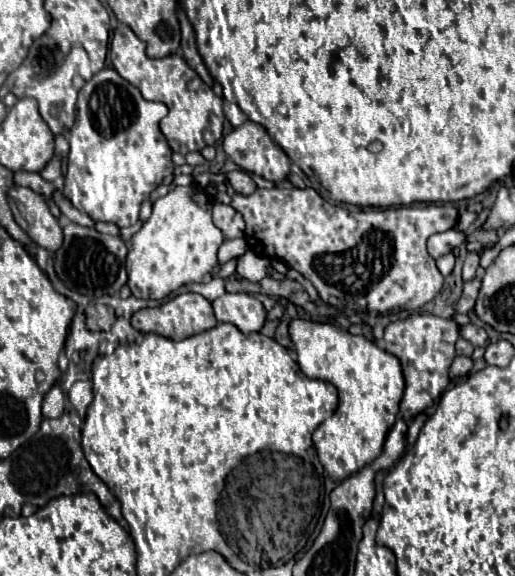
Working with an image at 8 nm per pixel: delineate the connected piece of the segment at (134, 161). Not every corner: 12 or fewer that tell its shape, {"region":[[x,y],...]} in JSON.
{"region":[[113,68],[81,88],[63,194],[139,220],[173,174],[149,102]]}

